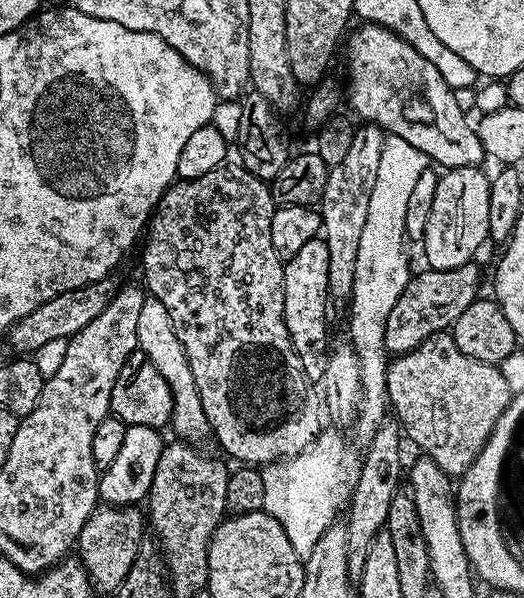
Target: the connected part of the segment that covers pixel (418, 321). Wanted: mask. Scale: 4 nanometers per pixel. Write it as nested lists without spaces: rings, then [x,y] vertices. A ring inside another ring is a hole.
[[[471,260],[464,263],[460,268],[452,268],[451,270],[426,268],[423,269],[423,274],[415,273],[411,277],[410,283],[404,288],[404,292],[400,292],[400,300],[396,300],[392,312],[388,312],[388,320],[384,324],[384,344],[391,355],[406,354],[408,351],[416,349],[424,340],[428,340],[428,336],[441,334],[453,327],[454,321],[460,316],[460,312],[464,312],[464,308],[468,308],[468,304],[472,304],[475,298],[479,297],[478,266],[476,263],[477,261]]]

